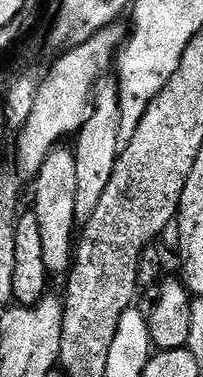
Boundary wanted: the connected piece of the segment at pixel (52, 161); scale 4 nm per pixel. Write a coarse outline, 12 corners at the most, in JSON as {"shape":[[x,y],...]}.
{"shape":[[57,147],[33,178],[48,274],[66,274],[77,237],[77,163]]}

